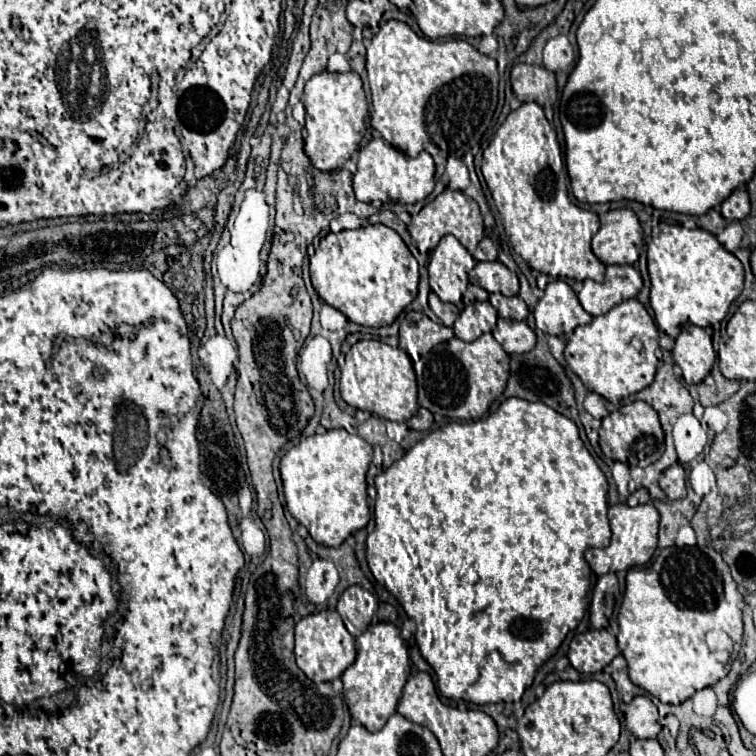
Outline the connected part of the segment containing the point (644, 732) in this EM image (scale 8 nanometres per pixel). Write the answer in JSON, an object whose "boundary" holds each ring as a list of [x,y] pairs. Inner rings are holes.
{"boundary":[[[635,696],[625,710],[625,726],[637,738],[657,738],[661,732],[657,706],[647,696]]]}

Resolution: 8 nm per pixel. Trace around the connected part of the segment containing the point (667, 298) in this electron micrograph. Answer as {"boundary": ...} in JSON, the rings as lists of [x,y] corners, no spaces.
{"boundary":[[[661,222],[653,230],[647,262],[655,322],[671,338],[675,338],[685,324],[701,328],[717,326],[727,316],[731,302],[743,290],[743,264],[739,258],[725,250],[711,232],[701,228],[687,230]]]}

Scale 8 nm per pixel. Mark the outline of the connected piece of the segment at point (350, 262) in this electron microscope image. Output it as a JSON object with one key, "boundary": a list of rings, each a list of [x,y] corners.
{"boundary":[[[369,224],[357,230],[329,232],[321,238],[315,256],[311,258],[311,282],[317,294],[333,308],[341,310],[351,322],[361,326],[389,326],[417,296],[419,265],[401,240],[401,236],[385,224]]]}

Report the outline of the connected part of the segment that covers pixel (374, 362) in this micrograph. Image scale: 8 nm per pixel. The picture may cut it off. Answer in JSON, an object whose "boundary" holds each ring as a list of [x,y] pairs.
{"boundary":[[[359,340],[351,346],[341,368],[341,396],[349,406],[393,422],[407,422],[417,410],[417,380],[409,356],[381,340]]]}

